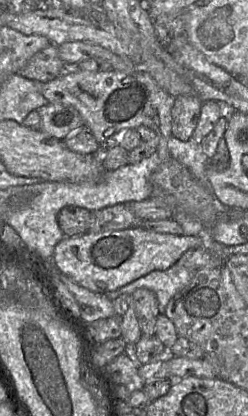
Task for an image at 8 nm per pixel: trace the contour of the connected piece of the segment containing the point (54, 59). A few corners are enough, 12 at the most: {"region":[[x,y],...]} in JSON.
{"region":[[50,44],[31,57],[19,75],[46,83],[62,74],[65,62]]}

